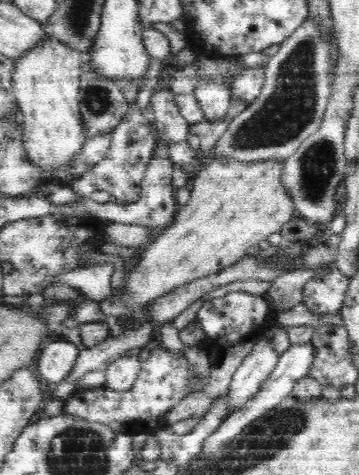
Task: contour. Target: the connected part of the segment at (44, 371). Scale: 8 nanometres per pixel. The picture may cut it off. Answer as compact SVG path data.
M64 340L50 342L36 357L37 367L42 382L47 386L51 382L59 384L68 378L79 358L78 348L74 343Z

